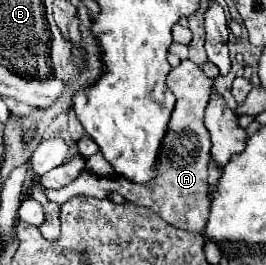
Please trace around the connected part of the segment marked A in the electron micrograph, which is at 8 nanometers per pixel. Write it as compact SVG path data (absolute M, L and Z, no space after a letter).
M183 60L177 68L173 68L167 74L167 88L175 94L177 106L169 122L167 136L163 140L163 148L159 152L159 164L157 164L157 178L147 184L131 184L129 180L117 176L113 180L101 178L95 174L89 174L87 170L73 180L67 188L59 190L45 190L50 201L58 204L67 202L73 196L95 196L95 198L105 198L107 192L117 192L125 200L145 206L159 214L165 222L171 222L177 230L191 230L195 234L203 232L203 226L207 226L207 218L211 212L211 198L209 198L209 186L207 186L207 164L211 160L211 142L209 142L209 132L203 124L203 112L209 102L209 92L211 92L213 80L203 74L201 68L197 68L193 62Z

